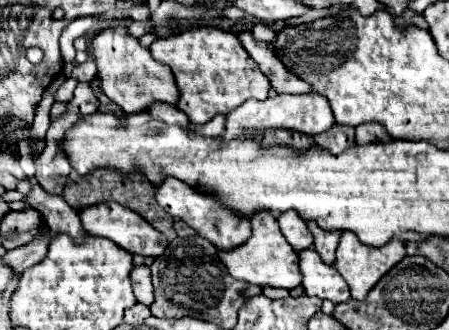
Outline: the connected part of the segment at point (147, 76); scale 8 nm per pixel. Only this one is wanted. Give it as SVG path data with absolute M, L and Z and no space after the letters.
M124 25L110 27L110 29L104 29L98 35L94 35L90 39L90 49L92 49L92 57L98 67L96 77L100 81L102 93L106 97L110 97L114 103L118 103L122 111L138 113L138 111L144 111L146 107L150 107L150 103L154 103L154 101L164 101L164 103L176 105L178 89L176 89L170 67L164 67L164 63L154 61L150 49L142 47L136 37L128 35Z

